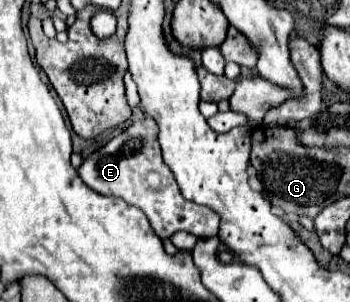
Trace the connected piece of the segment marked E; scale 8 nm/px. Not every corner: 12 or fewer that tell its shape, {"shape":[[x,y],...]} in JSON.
{"shape":[[133,122],[83,160],[81,180],[141,208],[159,238],[219,232],[181,196],[157,122]]}

